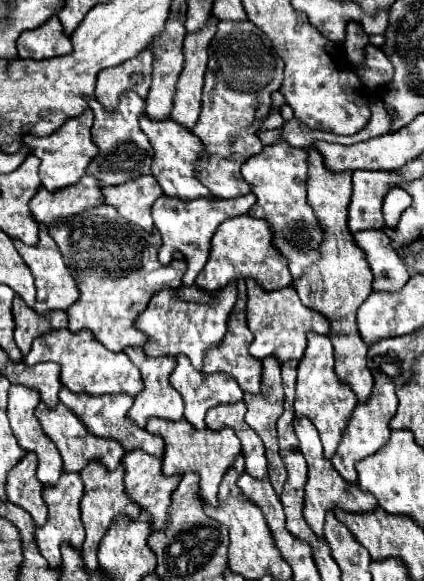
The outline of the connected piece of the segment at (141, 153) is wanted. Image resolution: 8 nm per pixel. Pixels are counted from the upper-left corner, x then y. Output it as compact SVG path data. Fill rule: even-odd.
M123 92L117 110L111 114L107 114L97 100L91 100L89 106L95 114L91 134L93 134L93 142L97 144L99 152L87 168L87 176L95 176L95 180L99 180L99 186L105 188L105 186L125 184L129 180L137 180L139 176L149 174L151 162L153 162L153 148L147 136L143 134L143 130L139 128L139 116L143 114L145 100L137 96L135 92Z

